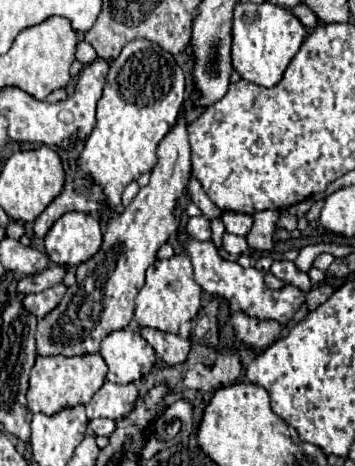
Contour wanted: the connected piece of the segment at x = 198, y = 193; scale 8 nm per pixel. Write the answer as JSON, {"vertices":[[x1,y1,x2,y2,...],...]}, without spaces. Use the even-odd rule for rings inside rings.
{"vertices":[[190,178,190,184,188,184,188,192,190,192,190,198,192,202,202,210,204,218,208,220,214,220,214,218,220,218,220,208,214,206,214,202,202,192,202,186,198,184,198,180]]}

